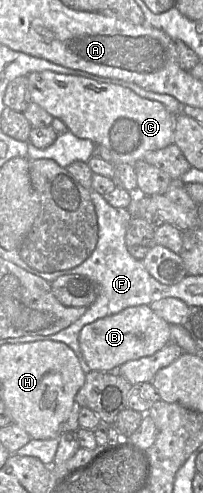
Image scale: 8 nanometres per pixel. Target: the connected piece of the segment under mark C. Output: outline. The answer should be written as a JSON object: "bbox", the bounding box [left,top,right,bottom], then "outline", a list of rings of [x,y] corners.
{"bbox":[27,71,177,164],"outline":[[[52,71],[32,72],[27,75],[32,103],[39,105],[54,118],[61,119],[74,135],[89,139],[95,145],[106,147],[112,163],[131,164],[144,159],[145,155],[154,150],[162,149],[174,143],[174,129],[177,115],[171,113],[160,102],[143,98],[132,90],[114,84],[105,84],[82,77],[59,74]]]}

